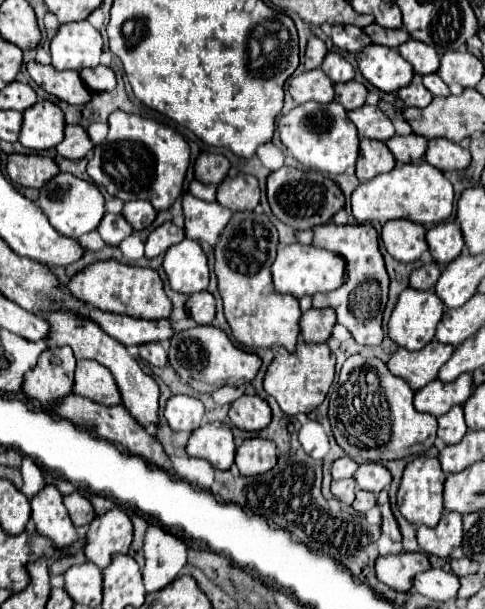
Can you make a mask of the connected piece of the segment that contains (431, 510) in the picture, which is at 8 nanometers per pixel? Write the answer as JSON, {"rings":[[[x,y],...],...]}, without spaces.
{"rings":[[[418,456],[414,458],[402,476],[398,494],[396,494],[396,506],[400,510],[400,514],[416,526],[430,526],[434,528],[442,516],[442,486],[444,486],[444,478],[446,474],[442,474],[442,468],[438,466],[436,458],[428,458],[428,456]]]}

